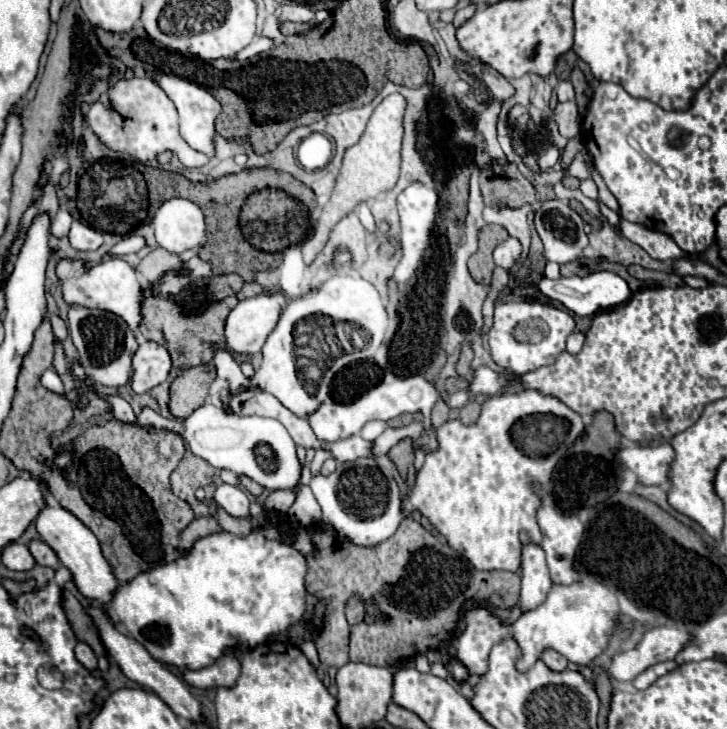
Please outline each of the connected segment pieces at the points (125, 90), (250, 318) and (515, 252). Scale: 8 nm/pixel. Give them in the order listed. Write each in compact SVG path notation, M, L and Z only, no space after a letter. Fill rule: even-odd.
M122 78L114 82L108 90L108 104L94 102L88 112L88 124L98 136L100 144L114 152L124 152L134 160L148 164L158 158L158 154L172 150L176 152L182 144L178 132L178 112L174 102L166 92L152 80Z
M280 290L274 294L258 294L240 300L226 320L228 348L240 354L256 354L264 346L268 334L276 328L288 296Z
M508 238L493 251L493 259L497 267L508 271L522 256L522 244L516 238Z

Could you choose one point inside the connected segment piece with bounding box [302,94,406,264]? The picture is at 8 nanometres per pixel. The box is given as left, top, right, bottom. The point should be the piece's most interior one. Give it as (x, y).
(371, 166)

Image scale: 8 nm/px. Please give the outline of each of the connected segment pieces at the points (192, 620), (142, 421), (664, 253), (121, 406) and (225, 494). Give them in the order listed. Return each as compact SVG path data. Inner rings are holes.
M272 524L268 526L258 526L258 528L252 528L252 532L248 536L236 536L236 534L230 534L226 530L222 532L216 532L216 534L210 534L210 536L204 536L204 538L198 538L192 548L180 556L176 562L170 562L170 564L164 564L160 568L152 568L148 572L142 572L138 574L132 582L128 582L126 586L120 586L120 590L114 594L114 600L112 600L112 614L116 620L122 622L126 634L130 634L136 642L140 642L156 660L164 662L164 664L170 664L170 666L178 666L178 668L184 668L188 666L190 670L200 670L204 666L210 666L214 664L224 652L236 648L236 646L242 646L242 648L254 648L262 642L266 642L272 634L282 634L282 632L288 632L288 628L292 624L296 624L298 620L302 620L304 612L306 612L306 588L304 588L304 576L306 576L306 556L302 552L298 552L290 542L286 542L280 534L278 528L274 528Z
M144 408L142 414L138 416L138 424L140 426L152 426L152 428L164 428L164 430L172 430L172 432L182 432L184 424L180 420L170 420L160 416L158 412L154 412L152 408Z
M628 220L620 222L620 232L632 240L634 244L642 246L652 258L656 260L680 260L680 258L700 258L700 254L684 254L682 248L678 248L678 244L674 244L674 240L670 240L670 236L662 234L662 232L654 232L648 228L642 228L640 224L630 224Z
M108 396L108 400L112 402L112 408L114 408L114 416L120 420L120 422L128 422L128 424L134 424L136 422L136 414L132 410L132 406L120 398L120 396Z
M220 484L214 492L214 500L218 506L222 506L232 516L248 516L250 496L232 484Z

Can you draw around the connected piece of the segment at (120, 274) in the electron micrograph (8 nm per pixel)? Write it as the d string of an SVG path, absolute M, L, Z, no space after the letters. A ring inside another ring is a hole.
M106 258L104 262L94 264L92 268L86 268L80 260L60 260L56 264L56 274L62 280L62 290L64 290L64 300L68 304L78 304L86 308L96 308L96 310L106 310L116 316L120 316L132 332L138 330L142 322L142 284L136 276L136 270L130 268L124 260L120 258Z

